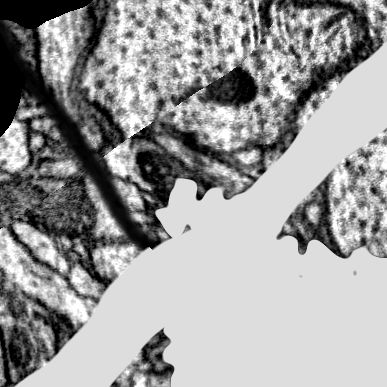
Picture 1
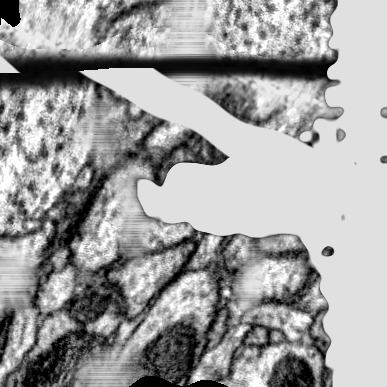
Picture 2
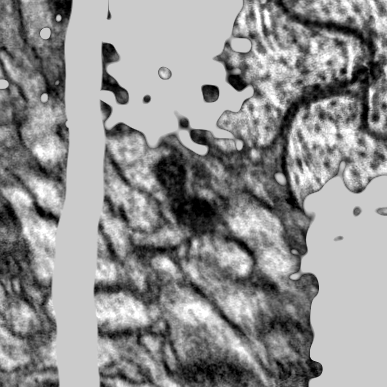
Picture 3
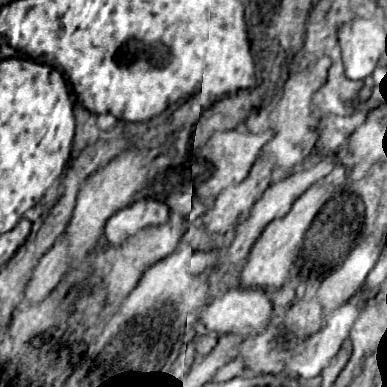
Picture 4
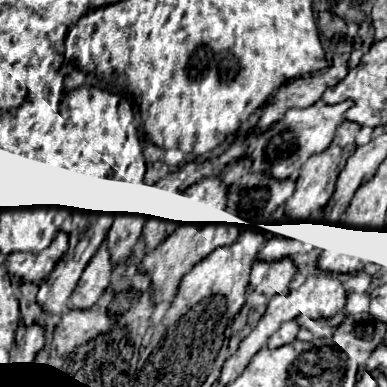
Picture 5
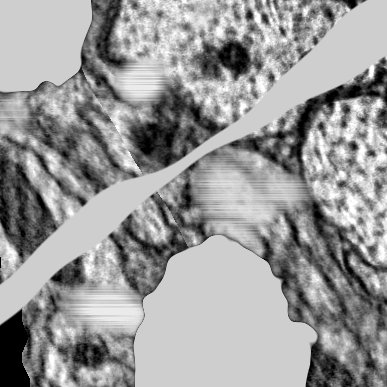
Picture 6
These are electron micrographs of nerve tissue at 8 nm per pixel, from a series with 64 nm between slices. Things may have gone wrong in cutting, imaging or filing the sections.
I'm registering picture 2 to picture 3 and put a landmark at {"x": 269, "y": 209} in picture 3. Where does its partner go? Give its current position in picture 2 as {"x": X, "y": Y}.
{"x": 115, "y": 170}

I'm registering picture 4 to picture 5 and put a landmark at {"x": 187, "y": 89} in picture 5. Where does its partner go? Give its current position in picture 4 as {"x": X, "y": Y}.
{"x": 116, "y": 70}

